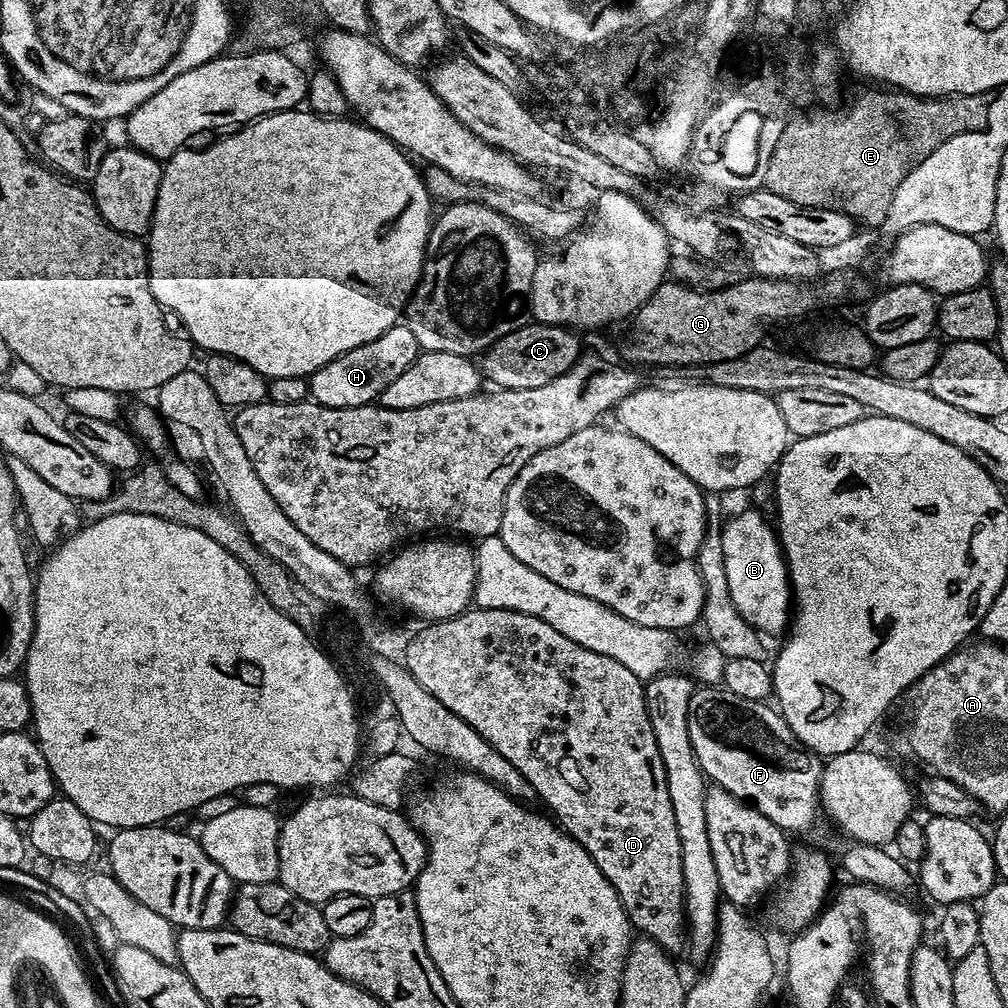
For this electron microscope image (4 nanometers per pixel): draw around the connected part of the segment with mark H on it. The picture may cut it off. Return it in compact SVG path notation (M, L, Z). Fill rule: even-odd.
M397 322L393 328L386 330L386 334L374 338L374 342L366 342L350 350L312 373L311 399L331 408L353 408L379 401L382 390L386 390L386 386L390 386L390 382L394 382L406 366L413 364L421 351L407 323Z

